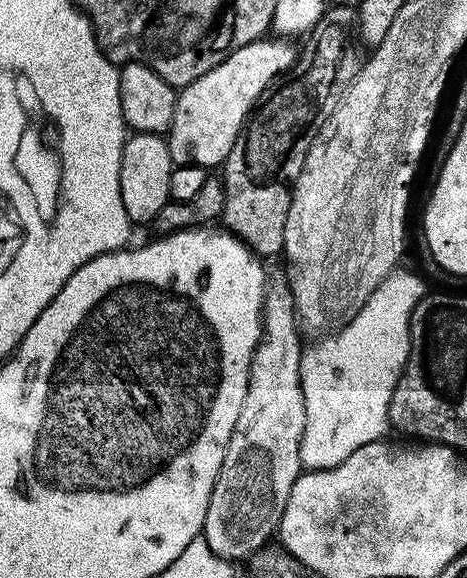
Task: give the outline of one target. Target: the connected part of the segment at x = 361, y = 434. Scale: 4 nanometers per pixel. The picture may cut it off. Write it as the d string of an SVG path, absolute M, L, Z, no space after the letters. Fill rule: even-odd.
M393 271L386 279L375 288L373 293L369 295L369 299L356 311L354 317L350 318L342 326L344 327L340 333L335 333L332 337L323 337L320 341L315 341L311 346L302 350L299 359L299 386L303 392L303 406L305 407L305 427L301 435L301 443L299 444L299 463L304 470L314 471L317 469L332 469L337 467L337 463L341 463L345 459L349 459L349 455L353 455L353 451L357 451L357 447L361 447L365 443L373 443L380 440L384 436L383 432L389 429L389 407L393 399L393 391L399 385L399 377L407 368L407 357L411 353L411 315L415 312L419 302L425 296L425 288L423 289L423 281L415 273L399 273Z

